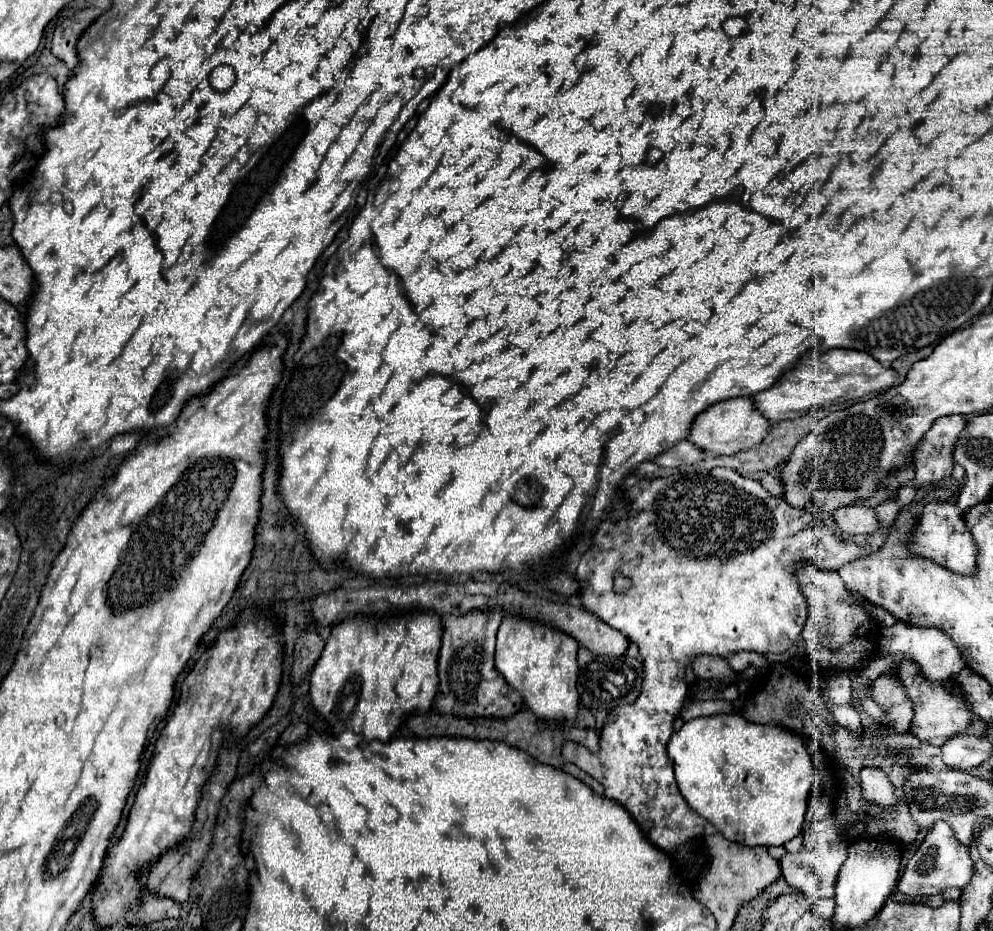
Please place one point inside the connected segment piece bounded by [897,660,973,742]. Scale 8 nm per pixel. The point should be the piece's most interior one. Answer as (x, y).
(941, 712)

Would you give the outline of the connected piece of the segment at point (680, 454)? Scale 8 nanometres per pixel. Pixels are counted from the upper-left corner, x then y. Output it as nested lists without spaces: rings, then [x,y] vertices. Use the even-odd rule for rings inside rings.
[[[681,440],[679,444],[675,444],[675,448],[667,450],[665,454],[661,454],[659,458],[655,458],[657,464],[661,466],[681,466],[681,464],[697,464],[705,458],[705,452],[695,448],[695,444],[689,444],[689,440]]]

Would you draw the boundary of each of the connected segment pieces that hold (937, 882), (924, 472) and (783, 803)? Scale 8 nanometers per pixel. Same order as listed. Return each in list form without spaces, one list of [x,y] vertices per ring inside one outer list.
[[[941,820],[941,822],[935,822],[931,832],[927,832],[923,842],[917,846],[915,854],[909,858],[905,866],[905,874],[897,882],[897,890],[907,896],[941,894],[945,888],[963,890],[971,882],[971,876],[975,876],[975,868],[969,854],[969,846],[959,844],[953,838],[951,826]]]
[[[951,414],[933,422],[931,430],[923,436],[921,444],[915,450],[915,468],[917,482],[937,482],[953,472],[953,448],[955,440],[967,424],[965,416]]]
[[[715,714],[693,718],[677,730],[667,744],[679,790],[687,804],[707,818],[727,840],[745,846],[783,846],[803,830],[811,794],[821,778],[813,754],[801,736],[745,720],[741,714]]]

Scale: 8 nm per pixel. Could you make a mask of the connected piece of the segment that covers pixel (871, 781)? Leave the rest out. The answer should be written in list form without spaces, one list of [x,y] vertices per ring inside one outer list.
[[[861,768],[859,778],[861,778],[859,782],[861,794],[871,806],[879,806],[885,812],[891,812],[891,808],[899,806],[899,798],[895,796],[895,786],[881,768]]]

